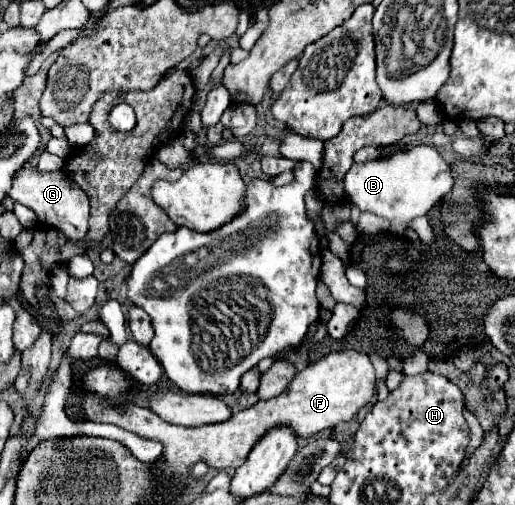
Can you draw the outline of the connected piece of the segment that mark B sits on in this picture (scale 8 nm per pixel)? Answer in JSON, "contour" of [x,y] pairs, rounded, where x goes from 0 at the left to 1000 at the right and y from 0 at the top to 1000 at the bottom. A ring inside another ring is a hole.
{"contour":[[[808,289],[792,301],[769,301],[738,317],[687,325],[668,356],[668,388],[703,420],[722,420],[757,440],[757,459],[784,467],[792,444],[823,428],[878,372],[874,329],[843,289]]]}

